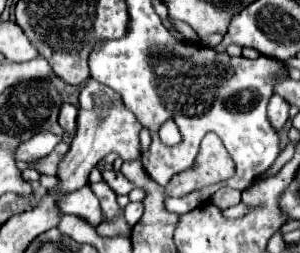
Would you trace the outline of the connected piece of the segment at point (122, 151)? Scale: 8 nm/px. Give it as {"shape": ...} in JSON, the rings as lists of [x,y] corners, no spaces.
{"shape":[[[89,78],[80,92],[78,107],[77,134],[71,142],[69,152],[65,154],[65,158],[59,164],[57,176],[59,176],[61,184],[55,190],[61,190],[61,192],[79,190],[81,186],[85,186],[89,180],[89,172],[97,166],[97,162],[101,158],[105,158],[111,152],[117,152],[123,160],[133,160],[141,154],[139,152],[139,132],[143,126],[137,122],[133,112],[129,112],[125,108],[123,98],[117,92],[113,92],[105,84],[99,84],[93,78]]]}

